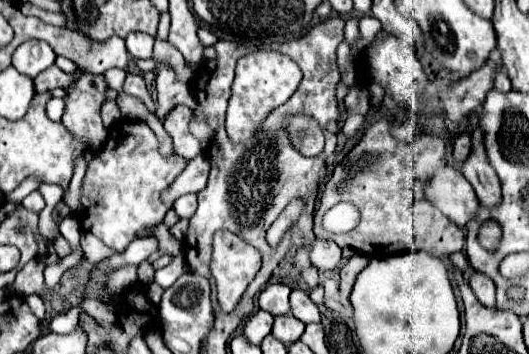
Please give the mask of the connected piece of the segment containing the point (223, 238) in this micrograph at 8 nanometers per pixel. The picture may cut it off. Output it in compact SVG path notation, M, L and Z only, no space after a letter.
M217 231L213 241L213 259L211 259L211 275L217 283L217 299L221 303L223 311L233 311L239 303L241 295L245 293L247 285L253 281L261 267L261 255L257 249L247 245L241 237L229 233L229 231Z

